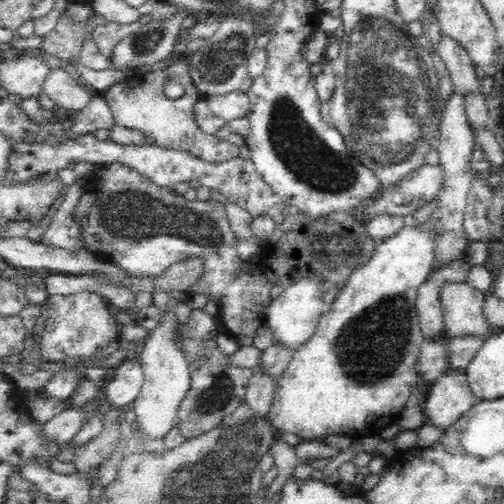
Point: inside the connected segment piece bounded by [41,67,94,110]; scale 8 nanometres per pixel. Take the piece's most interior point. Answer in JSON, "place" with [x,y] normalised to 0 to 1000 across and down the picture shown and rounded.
{"place":[111,167]}

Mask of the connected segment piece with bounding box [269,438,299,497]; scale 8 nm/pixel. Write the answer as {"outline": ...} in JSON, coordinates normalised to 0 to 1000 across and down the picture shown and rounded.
{"outline":[[[552,869],[550,877],[538,885],[534,895],[550,925],[550,944],[536,960],[536,984],[544,984],[552,974],[563,968],[579,946],[591,925],[593,903],[589,889],[575,885],[563,873]]]}

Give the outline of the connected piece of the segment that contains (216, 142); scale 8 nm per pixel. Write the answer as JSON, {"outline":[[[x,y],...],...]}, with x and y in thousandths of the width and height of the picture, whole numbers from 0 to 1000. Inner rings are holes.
{"outline":[[[357,115],[333,117],[329,131],[315,139],[238,157],[206,183],[222,242],[248,256],[278,262],[298,288],[377,304],[405,321],[429,325],[472,308],[472,292],[456,286],[454,278],[433,276],[425,266],[407,264],[387,246],[377,214],[393,198],[393,188],[381,177],[371,149],[371,121]],[[335,155],[361,167],[365,183],[357,194],[335,198],[325,190],[323,167]]]}

